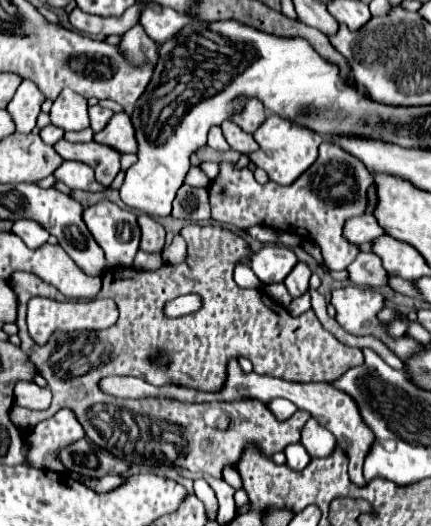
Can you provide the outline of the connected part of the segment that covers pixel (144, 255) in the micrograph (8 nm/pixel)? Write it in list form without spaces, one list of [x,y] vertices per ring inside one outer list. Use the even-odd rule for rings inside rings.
[[[138,251],[134,267],[140,271],[154,271],[156,267],[162,267],[162,257],[158,253],[148,253],[148,251]]]

